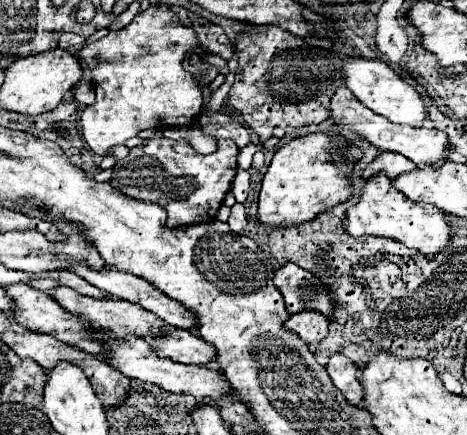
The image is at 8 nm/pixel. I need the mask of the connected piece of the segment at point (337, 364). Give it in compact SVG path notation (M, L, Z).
M334 353L330 357L330 363L326 365L326 369L328 369L328 375L330 375L332 383L342 391L346 401L350 405L358 405L364 397L364 389L362 389L360 381L356 379L358 367L346 355Z

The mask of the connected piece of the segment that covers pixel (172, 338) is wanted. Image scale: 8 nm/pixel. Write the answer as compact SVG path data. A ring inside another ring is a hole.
M168 329L168 333L164 339L148 339L160 355L184 365L206 365L216 357L216 349L196 333L184 329Z

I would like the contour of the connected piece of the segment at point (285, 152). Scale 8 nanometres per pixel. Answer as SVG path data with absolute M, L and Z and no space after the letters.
M342 129L342 131L328 131L328 133L308 133L304 137L298 137L298 139L292 139L290 143L282 145L270 167L268 167L268 173L264 175L264 181L262 181L262 191L260 191L260 199L258 199L258 219L264 223L264 225L270 225L270 227L292 227L292 225L300 225L300 223L306 223L310 219L314 219L316 215L320 215L322 211L342 203L342 201L348 201L352 197L352 171L354 171L354 165L364 157L364 149L354 145L352 139L348 137L350 131Z

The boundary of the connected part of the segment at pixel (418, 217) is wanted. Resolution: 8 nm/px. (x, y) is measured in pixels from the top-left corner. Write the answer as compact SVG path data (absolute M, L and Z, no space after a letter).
M386 175L368 179L358 205L348 209L346 231L352 237L372 235L372 237L394 239L398 243L404 243L410 249L416 249L426 259L432 259L434 255L442 253L450 241L450 225L446 221L446 213L440 211L438 207L410 201L406 195L394 189L392 181Z

